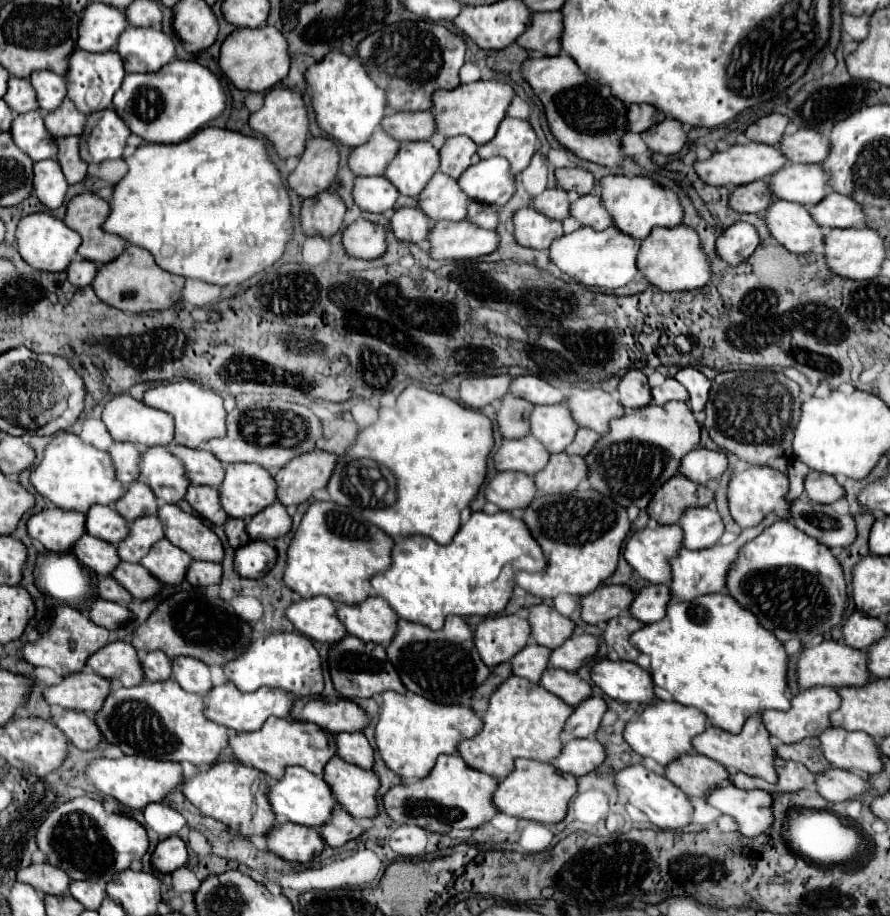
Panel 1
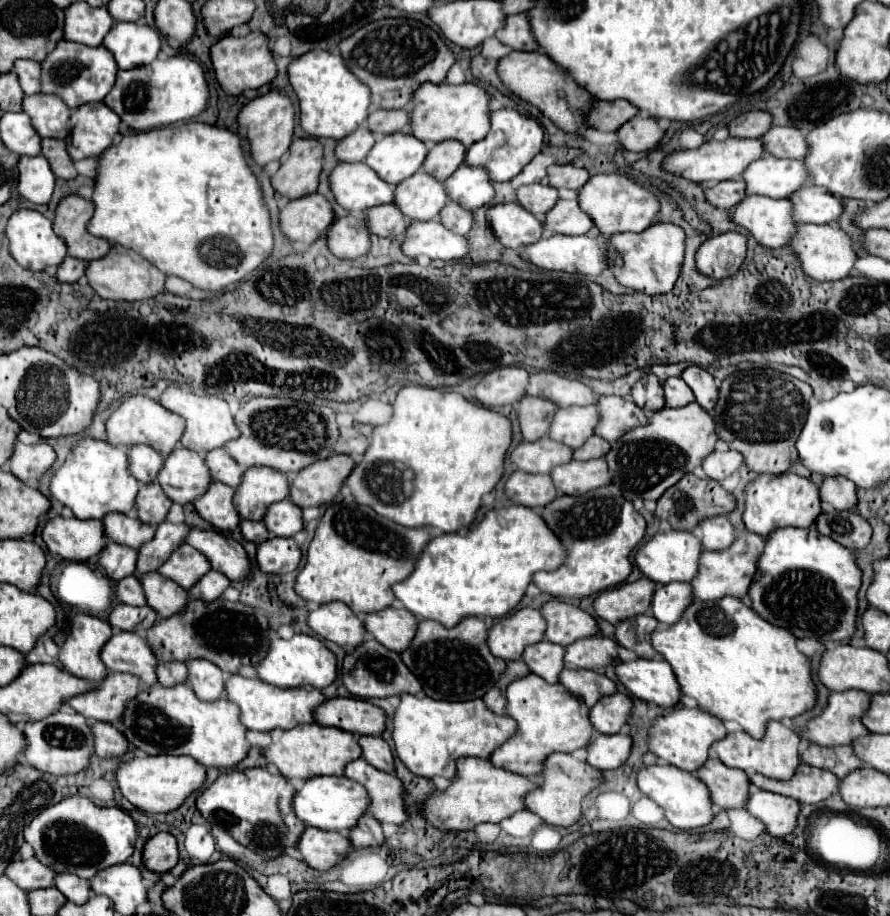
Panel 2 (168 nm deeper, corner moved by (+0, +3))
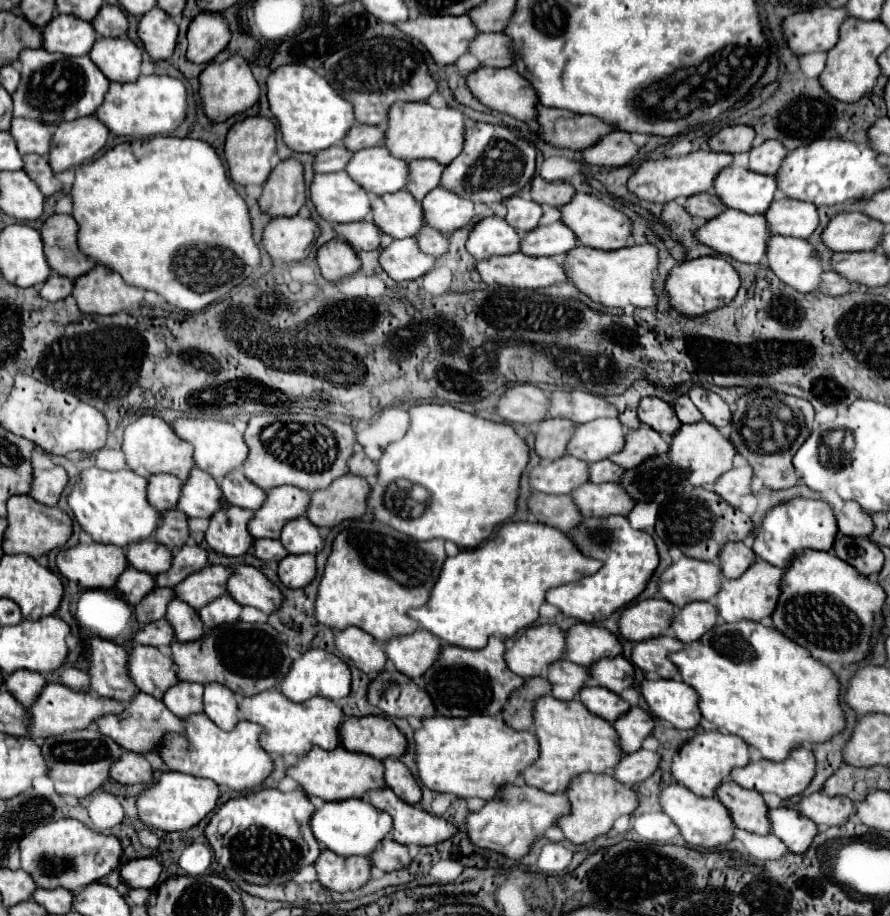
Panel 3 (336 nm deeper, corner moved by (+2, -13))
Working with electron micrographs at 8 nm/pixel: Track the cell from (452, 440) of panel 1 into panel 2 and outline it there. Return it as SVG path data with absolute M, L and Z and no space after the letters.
M404 386L394 402L394 416L388 424L376 426L364 460L354 468L346 486L358 504L374 508L402 526L432 526L444 532L468 528L480 508L482 496L492 492L504 474L504 456L512 444L512 422L484 406L466 400L458 392L440 392L426 386Z

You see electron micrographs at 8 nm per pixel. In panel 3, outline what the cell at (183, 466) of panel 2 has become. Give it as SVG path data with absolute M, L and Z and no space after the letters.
M192 468L190 476L182 484L182 492L176 508L184 512L188 518L192 516L210 518L220 508L222 504L220 500L222 496L216 480L208 472L200 468Z

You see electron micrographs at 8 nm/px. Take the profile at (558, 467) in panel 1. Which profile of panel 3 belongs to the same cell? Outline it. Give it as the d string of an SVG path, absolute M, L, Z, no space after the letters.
M586 482L580 488L576 488L570 496L584 518L608 516L608 514L626 516L634 506L634 500L616 482L604 482L604 484Z

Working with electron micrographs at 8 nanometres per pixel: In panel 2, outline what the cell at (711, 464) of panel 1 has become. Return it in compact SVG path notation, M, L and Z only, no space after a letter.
M714 450L706 462L702 462L702 470L706 472L708 478L712 480L724 480L728 476L732 476L744 462L744 456L736 450Z

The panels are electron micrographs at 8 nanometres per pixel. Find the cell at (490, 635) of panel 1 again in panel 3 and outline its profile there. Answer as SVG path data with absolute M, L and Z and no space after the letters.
M530 626L506 648L504 662L522 678L542 676L544 670L562 656L562 650L564 634L558 626Z

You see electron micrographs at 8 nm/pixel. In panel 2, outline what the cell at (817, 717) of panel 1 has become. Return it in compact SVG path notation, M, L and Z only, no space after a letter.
M846 690L846 692L832 692L828 700L828 708L808 722L804 738L820 746L846 746L852 744L856 738L870 734L870 730L862 724L862 716L870 708L870 694L860 690Z

